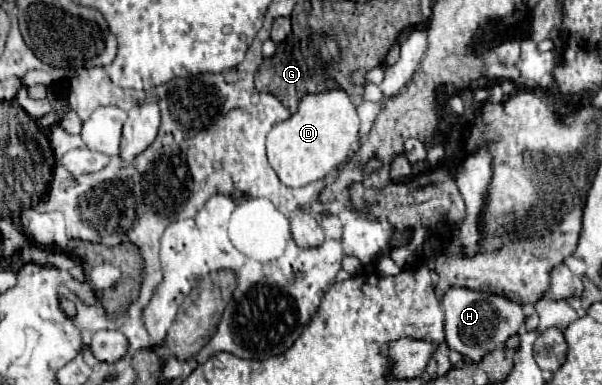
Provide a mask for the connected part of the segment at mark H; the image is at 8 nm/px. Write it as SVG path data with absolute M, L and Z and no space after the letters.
M452 287L442 297L444 307L444 331L446 331L446 343L450 349L458 351L466 359L478 363L484 355L492 353L498 345L506 343L508 337L516 335L518 329L524 325L524 313L522 305L490 293L478 293L472 289L460 289Z

